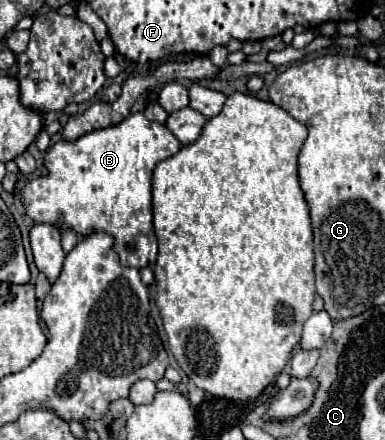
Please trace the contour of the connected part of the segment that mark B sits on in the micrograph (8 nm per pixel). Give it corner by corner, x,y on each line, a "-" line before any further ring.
132,113
122,123
90,131
72,143
58,141
46,151
48,175
30,181
18,181
16,187
20,187
24,209
34,223
50,223
60,229
70,227
80,235
88,235
92,231
110,233
114,237
114,251
118,253
120,263
142,269
154,265
158,253
152,227
152,171
160,161
176,155
180,149
182,143
172,135
172,131
168,131
166,125
148,121
144,113

